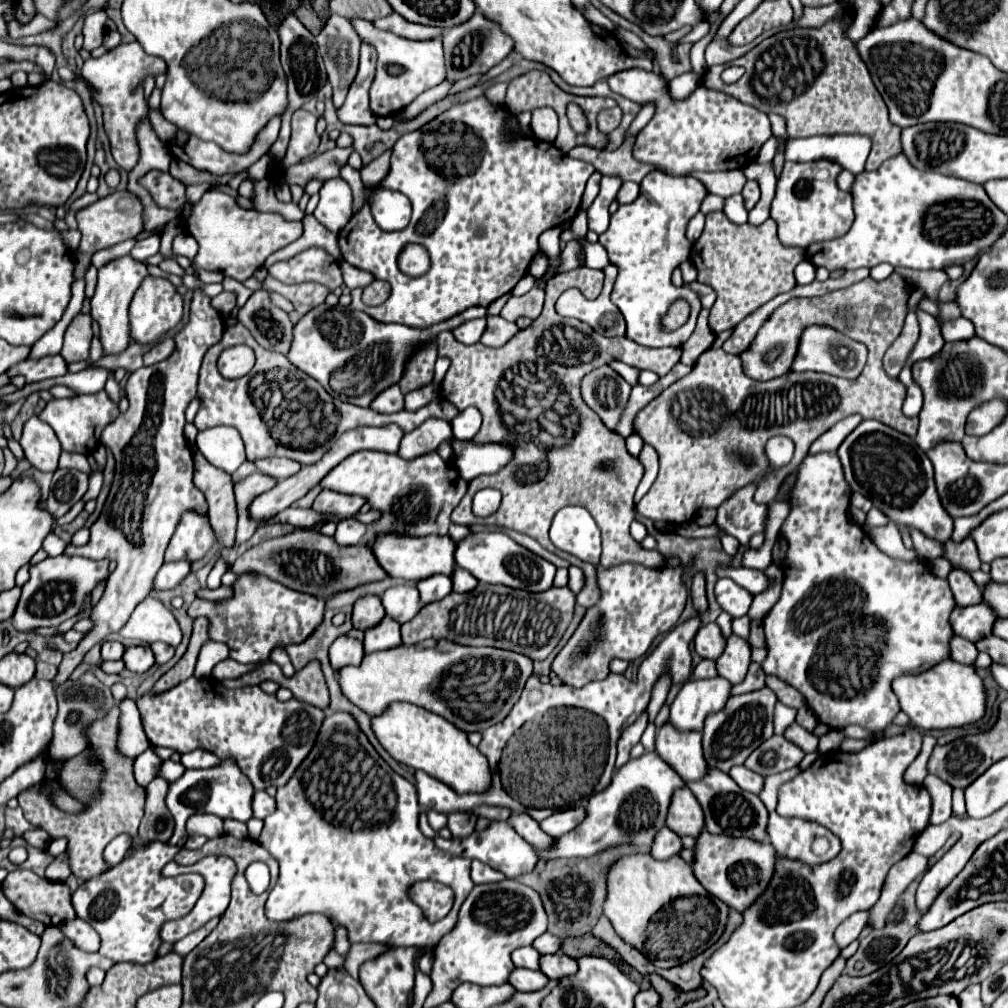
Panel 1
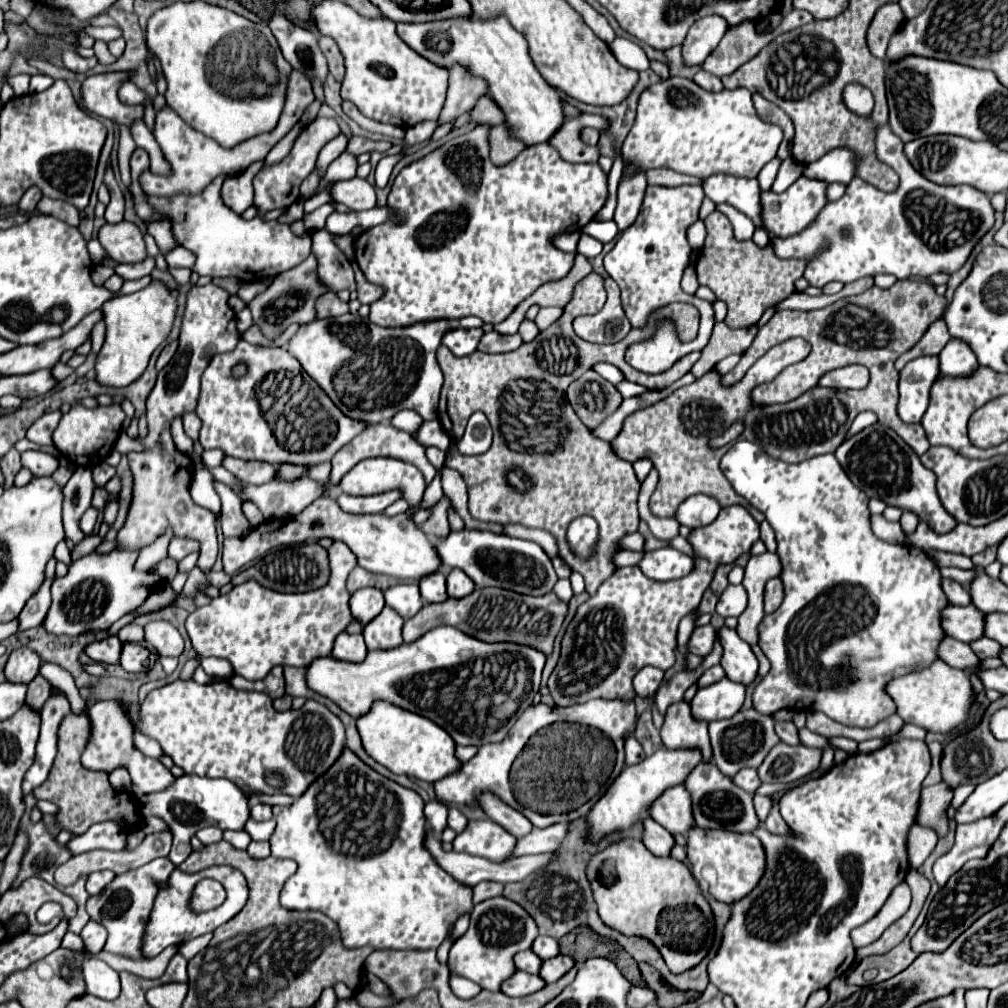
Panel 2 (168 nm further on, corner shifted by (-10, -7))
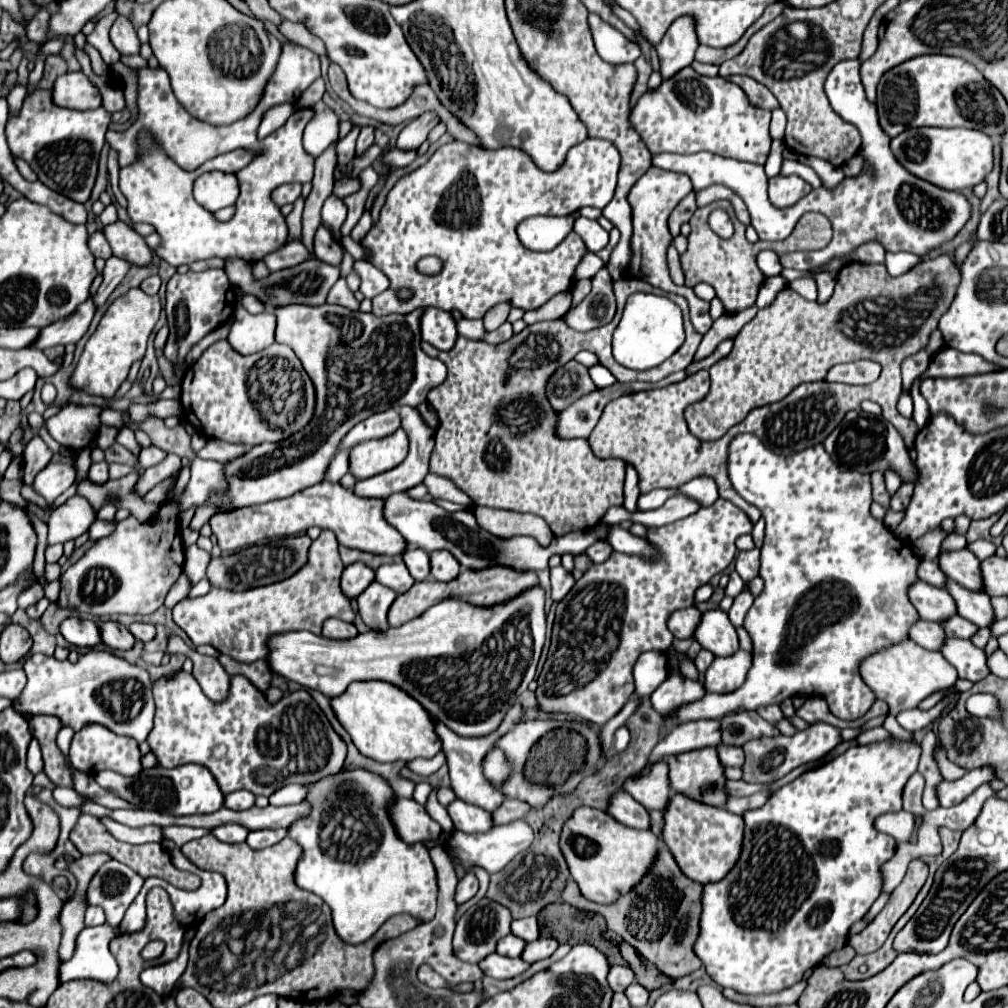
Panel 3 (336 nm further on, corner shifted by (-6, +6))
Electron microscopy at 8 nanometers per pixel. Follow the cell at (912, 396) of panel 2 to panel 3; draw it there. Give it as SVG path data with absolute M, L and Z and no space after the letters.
M902 389L900 397L898 397L898 411L904 417L912 417L912 395L908 389Z

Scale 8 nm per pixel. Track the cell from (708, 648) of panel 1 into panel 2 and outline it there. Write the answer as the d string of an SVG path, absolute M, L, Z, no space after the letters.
M710 624L696 626L690 640L688 640L688 652L704 658L710 654L714 642L716 642L716 630Z

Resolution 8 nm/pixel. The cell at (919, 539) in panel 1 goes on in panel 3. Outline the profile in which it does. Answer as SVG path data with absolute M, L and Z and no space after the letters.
M974 541L974 543L968 545L968 549L970 549L980 561L984 561L984 559L990 557L990 555L994 555L994 551L996 551L994 543L990 543L990 541Z

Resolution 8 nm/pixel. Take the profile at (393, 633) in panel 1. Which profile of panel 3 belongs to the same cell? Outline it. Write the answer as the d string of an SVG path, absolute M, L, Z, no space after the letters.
M374 581L356 601L358 601L358 615L370 629L386 631L388 629L388 611L396 599L396 593L390 587L380 585Z

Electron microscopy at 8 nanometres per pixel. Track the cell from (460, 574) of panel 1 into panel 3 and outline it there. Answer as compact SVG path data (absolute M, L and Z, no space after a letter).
M448 551L430 553L430 565L432 565L432 571L430 571L432 579L436 581L450 581L450 579L456 579L460 573L460 563Z

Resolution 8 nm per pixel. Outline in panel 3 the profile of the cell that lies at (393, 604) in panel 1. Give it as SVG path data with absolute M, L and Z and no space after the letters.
M400 561L400 563L388 563L388 565L380 565L376 569L376 581L394 589L398 595L408 591L414 585L412 575L408 573L408 567Z

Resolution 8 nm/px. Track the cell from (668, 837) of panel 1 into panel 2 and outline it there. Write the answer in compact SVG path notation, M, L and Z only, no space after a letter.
M646 818L642 820L642 842L654 856L670 856L674 838L658 822Z

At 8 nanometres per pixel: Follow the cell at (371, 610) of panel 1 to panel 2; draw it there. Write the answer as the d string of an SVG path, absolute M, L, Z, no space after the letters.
M360 588L350 596L350 612L362 626L368 624L382 608L384 608L384 594L378 588Z

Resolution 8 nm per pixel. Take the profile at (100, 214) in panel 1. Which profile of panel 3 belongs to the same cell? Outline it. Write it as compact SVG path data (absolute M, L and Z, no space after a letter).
M116 221L104 227L104 235L116 257L130 261L132 265L146 265L152 259L152 251L144 237L138 235L128 223Z

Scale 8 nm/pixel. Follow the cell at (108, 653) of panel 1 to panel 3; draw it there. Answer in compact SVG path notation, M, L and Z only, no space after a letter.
M78 617L66 619L60 627L64 639L76 647L96 647L102 643L100 625L94 621L82 621Z

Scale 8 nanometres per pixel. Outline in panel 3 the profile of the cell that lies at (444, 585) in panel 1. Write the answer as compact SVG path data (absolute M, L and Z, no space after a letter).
M408 547L406 549L406 555L402 555L410 575L416 579L416 581L426 581L430 579L430 555L422 549L412 549Z

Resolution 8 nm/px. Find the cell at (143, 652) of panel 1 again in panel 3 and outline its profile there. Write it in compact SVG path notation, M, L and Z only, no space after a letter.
M102 623L102 643L114 651L128 651L134 647L134 635L122 623Z

